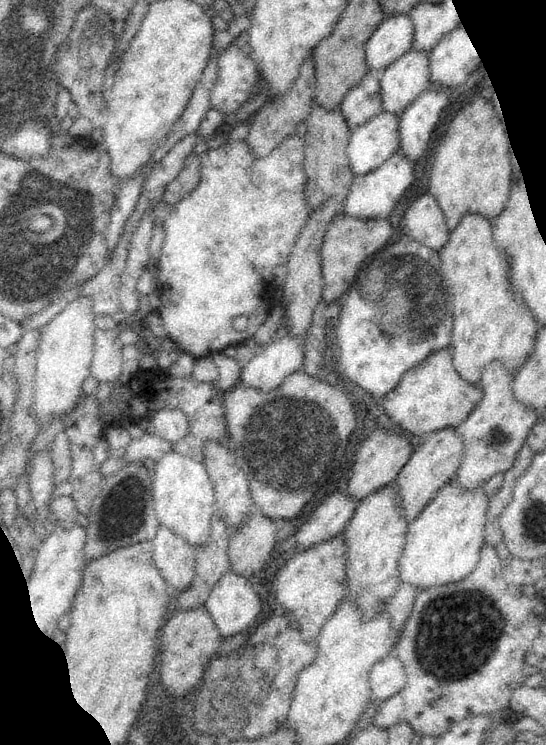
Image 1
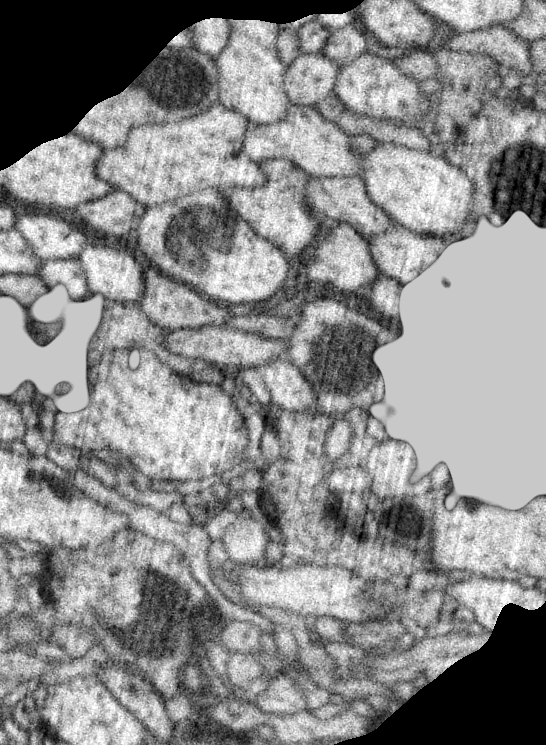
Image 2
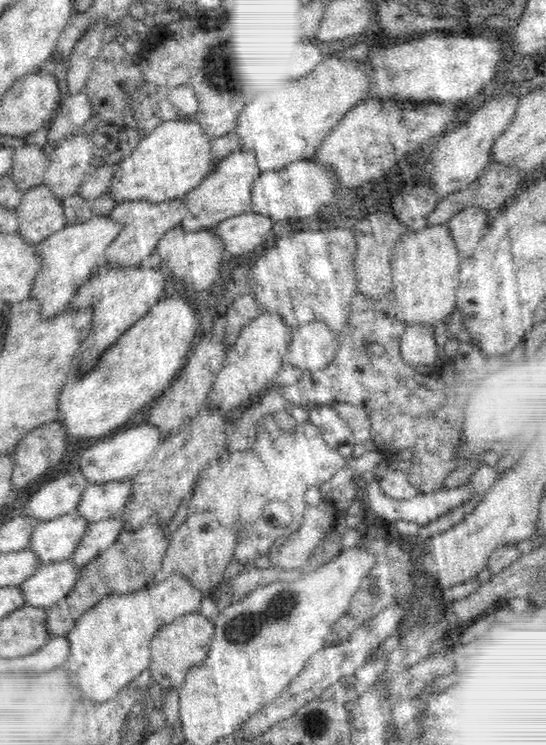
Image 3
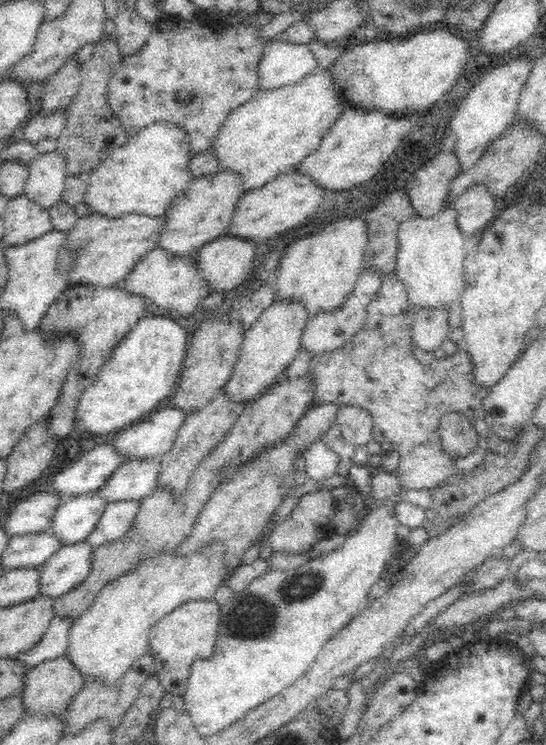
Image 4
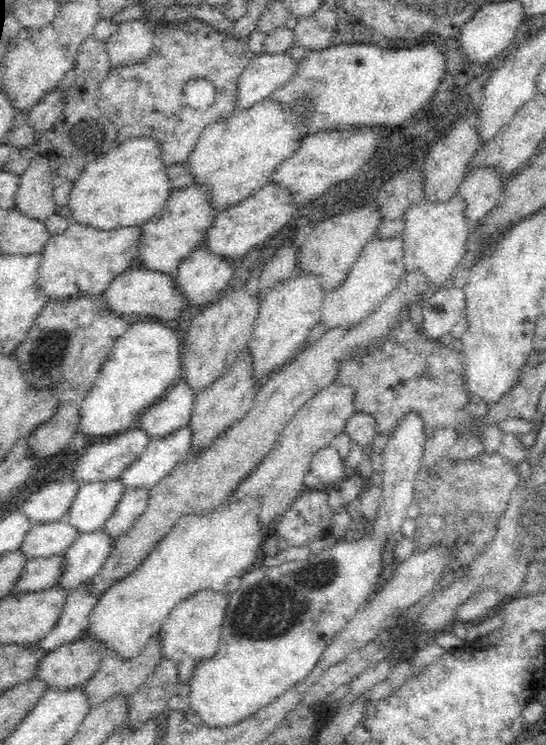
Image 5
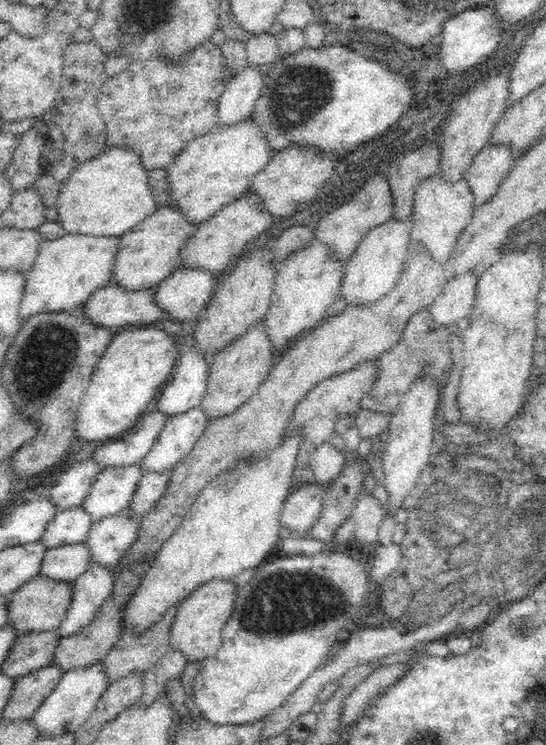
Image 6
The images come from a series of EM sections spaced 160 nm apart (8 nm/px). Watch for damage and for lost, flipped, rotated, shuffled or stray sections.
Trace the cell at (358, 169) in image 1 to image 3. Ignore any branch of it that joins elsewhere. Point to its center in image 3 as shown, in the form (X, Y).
(102, 500)

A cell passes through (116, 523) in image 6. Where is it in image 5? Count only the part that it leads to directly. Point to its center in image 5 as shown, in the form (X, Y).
(89, 552)

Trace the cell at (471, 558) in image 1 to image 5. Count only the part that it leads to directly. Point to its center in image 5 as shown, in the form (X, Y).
(128, 186)

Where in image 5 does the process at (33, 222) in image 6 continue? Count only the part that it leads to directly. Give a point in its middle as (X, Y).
(34, 200)

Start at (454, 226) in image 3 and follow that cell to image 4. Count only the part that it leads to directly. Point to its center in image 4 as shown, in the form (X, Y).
(476, 206)

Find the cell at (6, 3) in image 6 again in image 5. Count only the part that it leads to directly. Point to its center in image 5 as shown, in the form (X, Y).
(33, 14)

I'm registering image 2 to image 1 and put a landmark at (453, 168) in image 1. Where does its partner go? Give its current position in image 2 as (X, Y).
(70, 191)

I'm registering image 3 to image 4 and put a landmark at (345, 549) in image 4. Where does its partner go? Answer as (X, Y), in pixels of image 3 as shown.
(345, 552)

